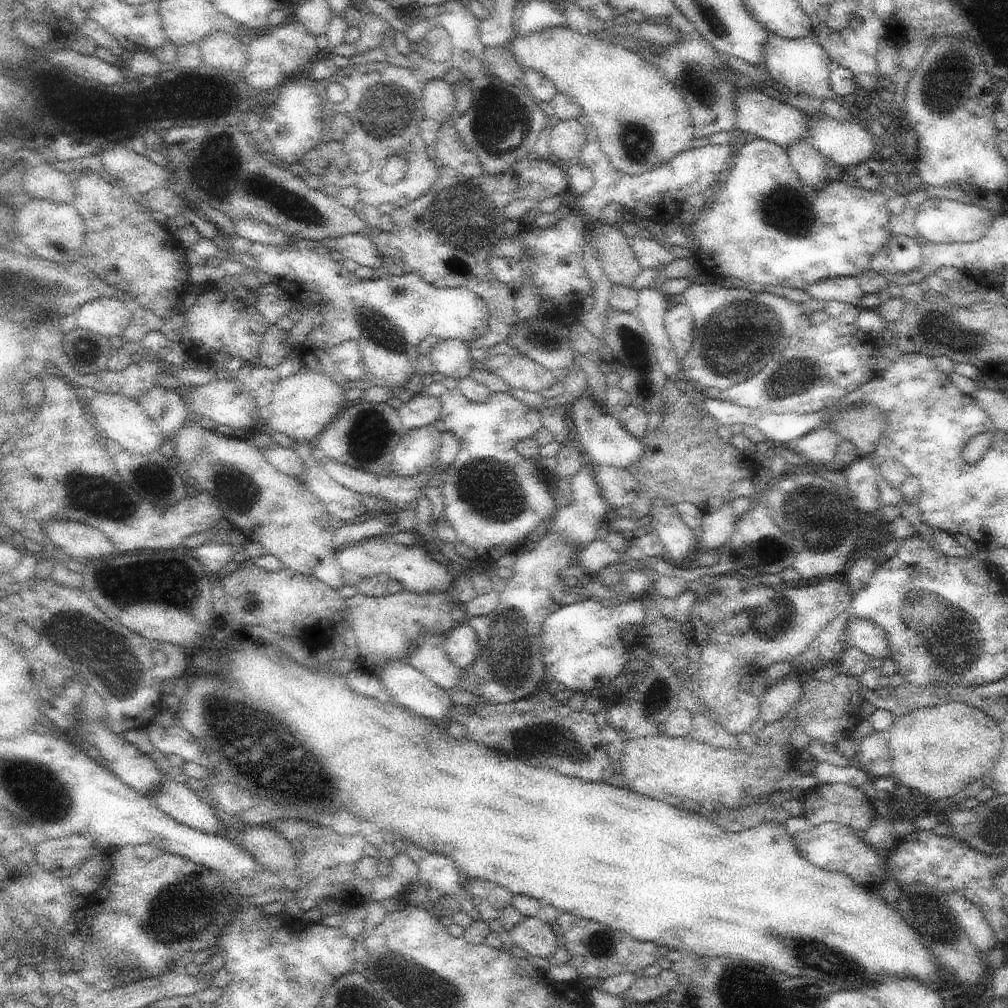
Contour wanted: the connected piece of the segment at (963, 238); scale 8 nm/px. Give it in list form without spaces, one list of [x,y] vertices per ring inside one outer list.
[[[927,198],[918,208],[915,225],[923,237],[934,242],[974,242],[988,234],[993,225],[993,214],[990,209],[974,204],[967,206],[947,198]]]

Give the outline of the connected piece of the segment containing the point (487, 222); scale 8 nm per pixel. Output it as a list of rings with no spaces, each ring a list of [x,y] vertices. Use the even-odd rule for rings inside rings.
[[[430,79],[423,88],[424,120],[421,122],[422,136],[424,137],[428,154],[439,170],[439,177],[433,188],[423,197],[409,202],[406,206],[397,206],[390,214],[393,223],[392,231],[381,231],[374,238],[376,248],[384,257],[392,256],[399,259],[406,266],[418,273],[426,282],[436,288],[466,287],[475,292],[489,306],[489,331],[482,338],[469,343],[469,349],[478,366],[484,367],[489,348],[495,344],[503,343],[512,336],[514,327],[519,321],[513,291],[506,284],[500,282],[489,269],[487,260],[497,242],[505,235],[504,208],[516,198],[535,198],[539,202],[563,192],[568,188],[568,175],[562,164],[554,159],[543,159],[532,155],[514,162],[514,164],[501,173],[484,173],[482,176],[467,177],[458,174],[453,168],[442,164],[437,156],[436,139],[440,127],[451,119],[457,107],[457,96],[453,86],[443,79]]]

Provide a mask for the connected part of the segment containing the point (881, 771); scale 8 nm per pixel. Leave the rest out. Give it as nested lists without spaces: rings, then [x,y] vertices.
[[[883,730],[859,741],[856,766],[865,770],[873,780],[893,775],[888,741],[887,732]]]

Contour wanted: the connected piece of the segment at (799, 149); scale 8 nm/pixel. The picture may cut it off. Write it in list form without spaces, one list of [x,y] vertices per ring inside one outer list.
[[[804,138],[796,139],[784,150],[801,181],[807,187],[822,190],[830,180],[828,178],[830,162],[826,160],[825,156]]]

